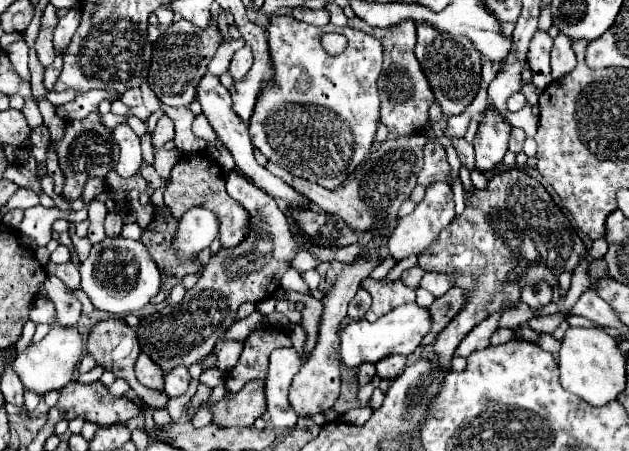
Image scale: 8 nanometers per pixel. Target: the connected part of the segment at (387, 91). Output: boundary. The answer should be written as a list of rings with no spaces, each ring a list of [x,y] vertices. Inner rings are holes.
[[[351,18],[347,22],[347,26],[351,28],[359,28],[361,32],[367,32],[371,36],[375,36],[385,54],[387,54],[387,62],[383,66],[383,74],[381,74],[381,88],[379,88],[379,96],[381,96],[381,124],[387,126],[387,130],[393,136],[411,136],[411,134],[419,134],[425,124],[429,122],[429,106],[435,102],[435,96],[431,92],[431,86],[413,54],[415,48],[415,22],[407,20],[407,22],[399,22],[397,26],[391,28],[371,28],[369,24],[363,24],[363,20],[359,18]]]

